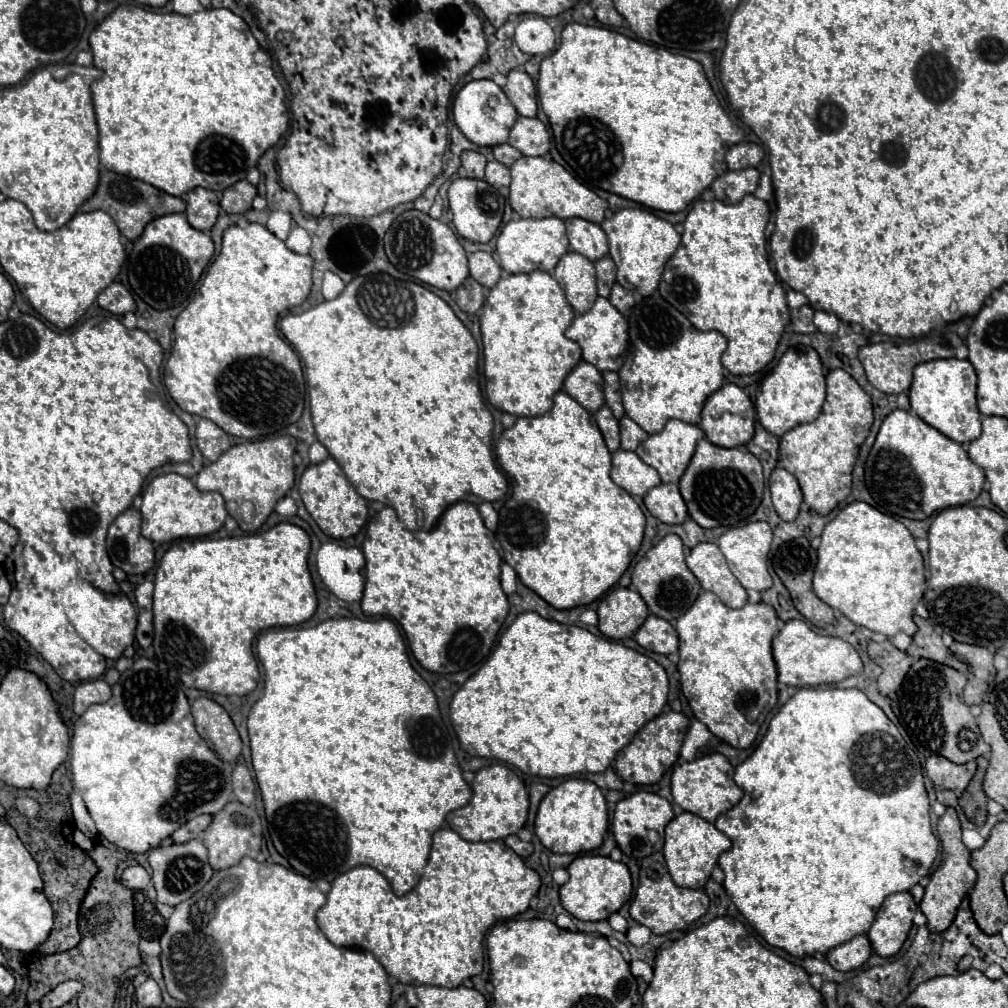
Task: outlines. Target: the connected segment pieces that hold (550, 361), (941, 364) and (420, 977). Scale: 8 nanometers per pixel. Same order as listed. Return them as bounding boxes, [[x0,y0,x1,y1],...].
[[479,271,582,417],[908,357,982,443],[316,827,540,989]]

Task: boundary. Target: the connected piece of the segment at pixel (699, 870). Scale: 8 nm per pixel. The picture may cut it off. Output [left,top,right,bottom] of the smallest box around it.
[662,813,732,889]

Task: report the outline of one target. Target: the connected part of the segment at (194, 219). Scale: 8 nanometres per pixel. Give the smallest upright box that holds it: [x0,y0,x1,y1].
[186,187,220,233]

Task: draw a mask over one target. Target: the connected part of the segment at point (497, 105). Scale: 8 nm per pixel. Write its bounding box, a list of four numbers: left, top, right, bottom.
[452,79,518,147]

